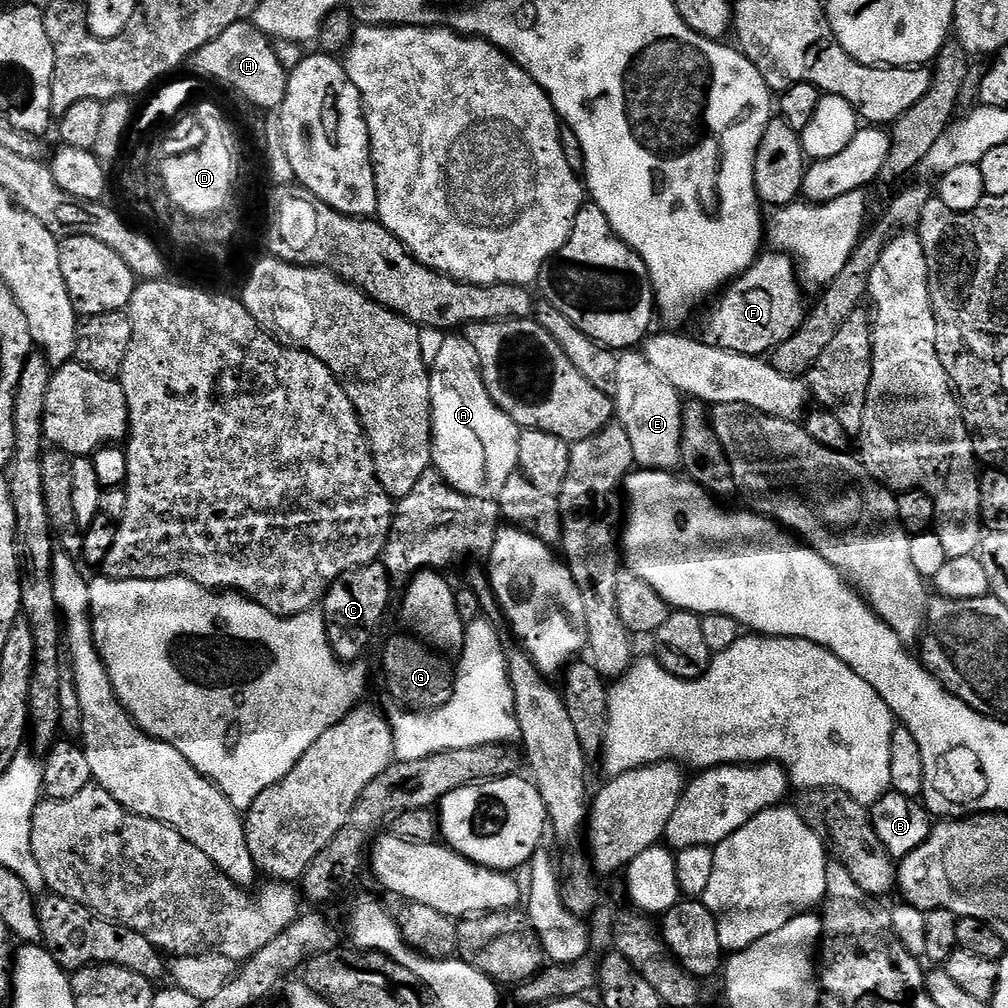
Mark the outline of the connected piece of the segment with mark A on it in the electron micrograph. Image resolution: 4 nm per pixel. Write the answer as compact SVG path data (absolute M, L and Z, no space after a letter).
M445 335L442 350L430 367L430 402L432 403L432 468L440 473L444 482L454 490L472 498L496 500L502 486L517 475L518 438L521 429L488 396L484 380L480 377L480 363L463 335Z

